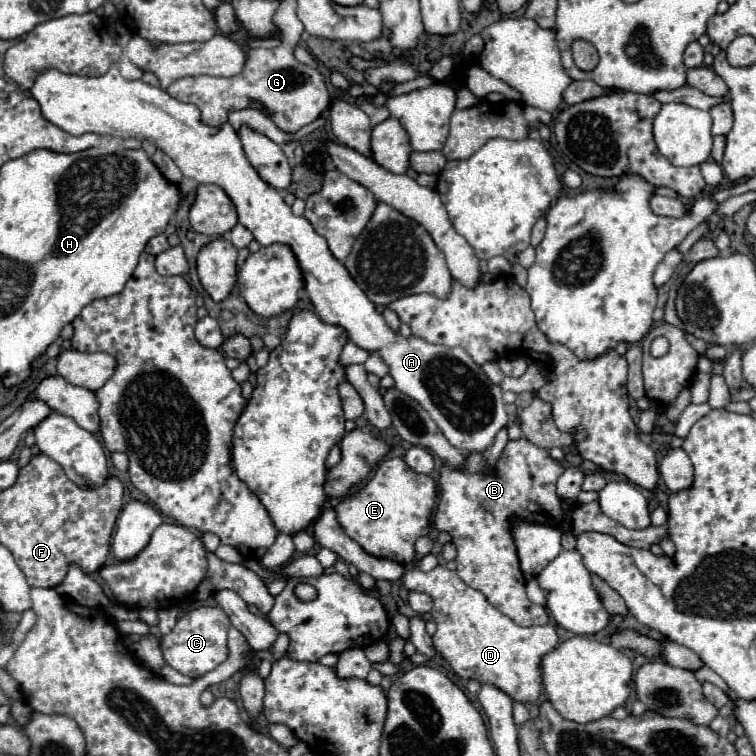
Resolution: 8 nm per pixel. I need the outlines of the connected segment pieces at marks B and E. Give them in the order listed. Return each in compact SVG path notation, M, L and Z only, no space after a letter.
M527 438L509 440L501 458L493 466L487 464L483 452L473 452L467 456L463 470L449 464L443 464L439 470L441 496L433 524L439 532L445 530L453 538L459 578L467 586L483 592L491 606L519 626L547 624L549 614L545 606L535 606L525 594L525 578L519 568L511 518L561 528L565 522L565 510L555 484L563 470L561 462L553 460L545 448L533 446Z
M387 458L379 464L367 484L335 506L335 514L345 534L365 552L409 566L415 558L415 540L429 534L429 516L435 506L435 498L437 486L431 476L409 470L403 458Z

